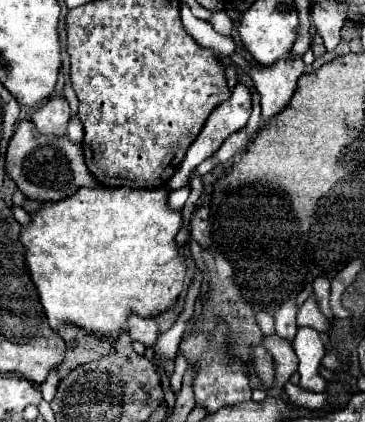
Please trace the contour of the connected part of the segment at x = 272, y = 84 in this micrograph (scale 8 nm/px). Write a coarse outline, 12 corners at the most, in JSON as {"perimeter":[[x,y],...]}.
{"perimeter":[[235,52],[230,58],[254,80],[262,120],[290,104],[306,68],[286,56],[264,70]]}

